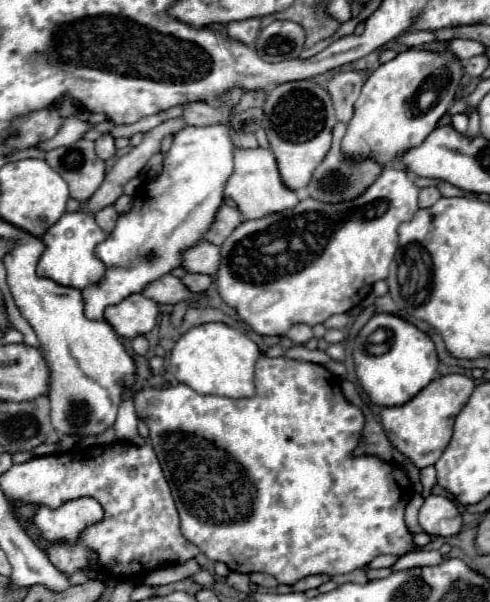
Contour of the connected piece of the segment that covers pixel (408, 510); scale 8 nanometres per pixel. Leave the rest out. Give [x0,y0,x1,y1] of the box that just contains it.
[405,493,423,533]

